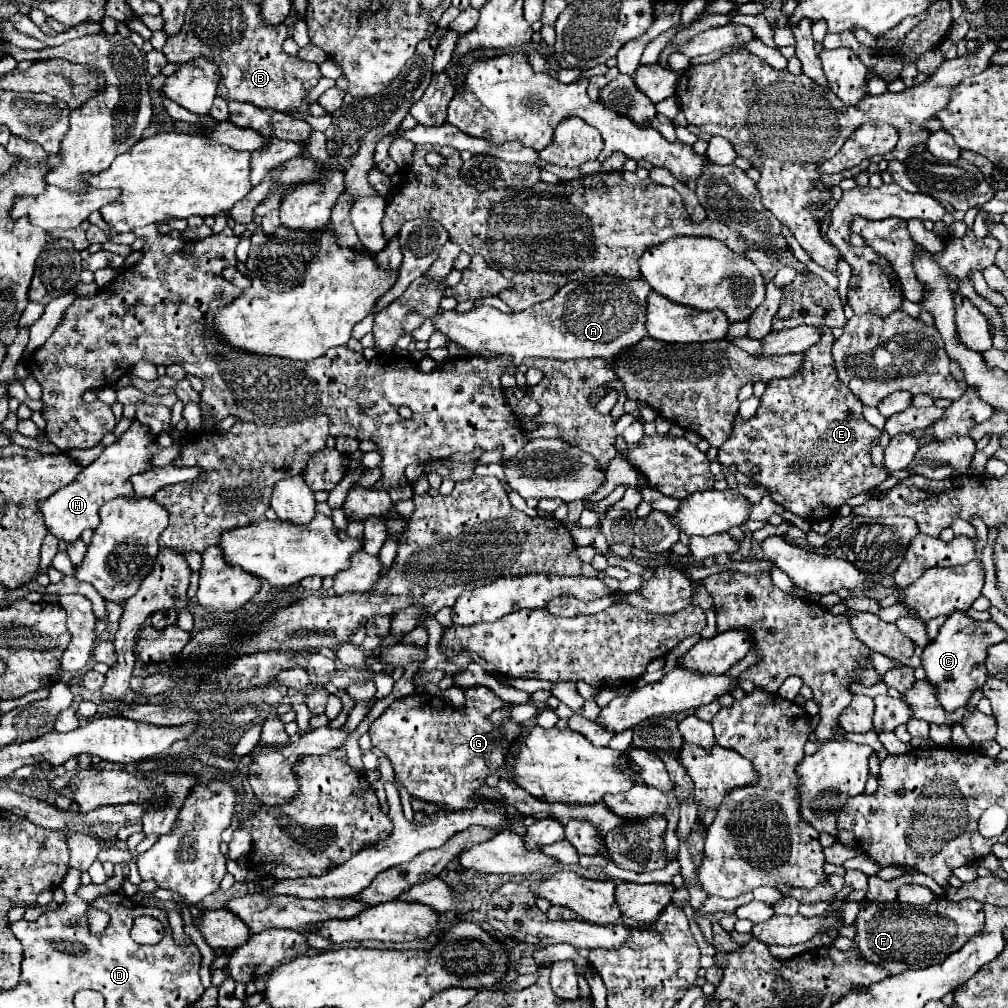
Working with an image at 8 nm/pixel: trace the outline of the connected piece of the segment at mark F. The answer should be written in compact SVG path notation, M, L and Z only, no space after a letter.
M936 899L930 905L908 905L900 901L868 905L856 917L856 939L860 953L866 961L878 963L896 975L904 969L918 969L940 963L950 953L962 949L970 937L982 933L984 911L982 903L964 899L952 903L948 899Z

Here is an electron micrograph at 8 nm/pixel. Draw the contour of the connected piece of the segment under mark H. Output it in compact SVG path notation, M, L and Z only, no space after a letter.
M134 419L130 429L118 435L118 441L106 447L92 465L82 469L70 485L62 487L60 491L56 491L54 495L50 495L46 501L40 503L40 511L44 515L48 531L58 539L70 543L78 539L84 529L96 529L100 521L98 509L106 501L114 497L134 497L130 477L134 473L142 473L150 469L150 461L154 455L148 451L148 447L154 443L156 443L156 435L148 427L144 427L138 419Z

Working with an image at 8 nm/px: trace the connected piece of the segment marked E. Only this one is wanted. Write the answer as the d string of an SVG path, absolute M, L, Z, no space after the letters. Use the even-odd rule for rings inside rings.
M820 327L822 337L818 345L806 349L802 359L802 369L794 377L780 377L766 385L766 391L760 399L760 407L750 421L736 417L732 437L718 449L718 461L722 465L736 465L736 469L752 479L758 479L770 492L770 497L794 515L820 519L835 515L838 508L854 495L868 493L888 479L888 471L872 465L870 447L878 443L880 431L872 427L860 413L862 403L842 381L838 381L834 361L832 361L832 329ZM752 465L758 465L760 471L752 475Z

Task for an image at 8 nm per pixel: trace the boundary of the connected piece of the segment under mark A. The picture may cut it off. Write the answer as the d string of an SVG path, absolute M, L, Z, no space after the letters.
M608 275L584 277L584 279L566 283L550 301L536 303L530 309L520 313L502 313L494 307L478 307L464 315L458 315L456 311L444 311L444 315L436 323L436 329L470 353L498 353L498 355L508 353L514 357L516 367L522 363L524 357L546 357L546 359L552 357L558 361L600 357L608 365L612 365L618 353L624 353L626 349L634 347L638 341L642 341L648 335L646 333L646 297L650 291L652 289L644 281L644 277L634 281L622 281L620 277L608 277Z

